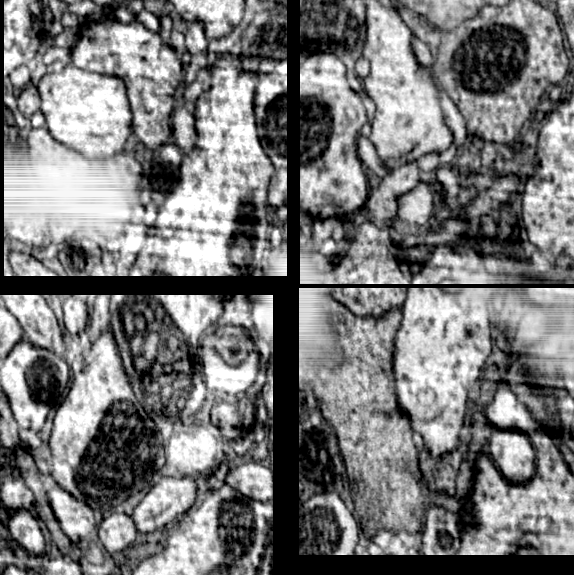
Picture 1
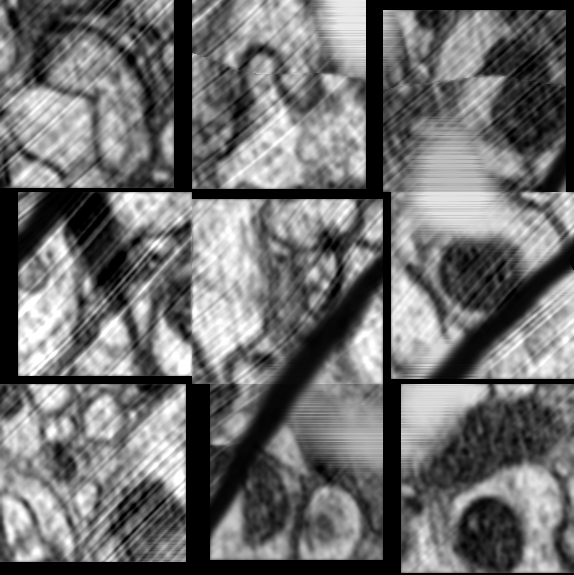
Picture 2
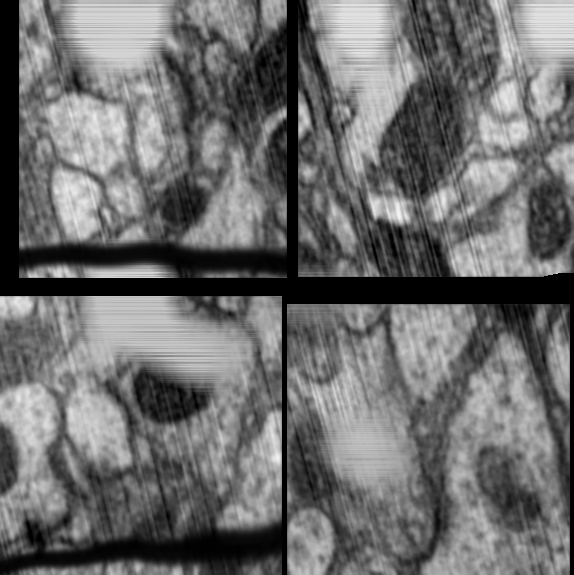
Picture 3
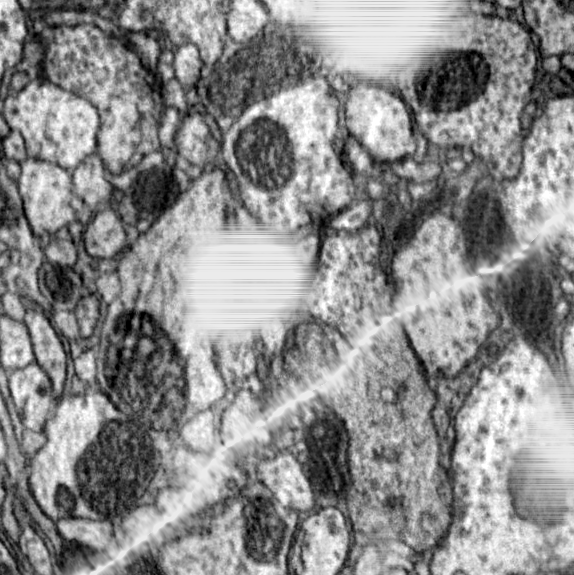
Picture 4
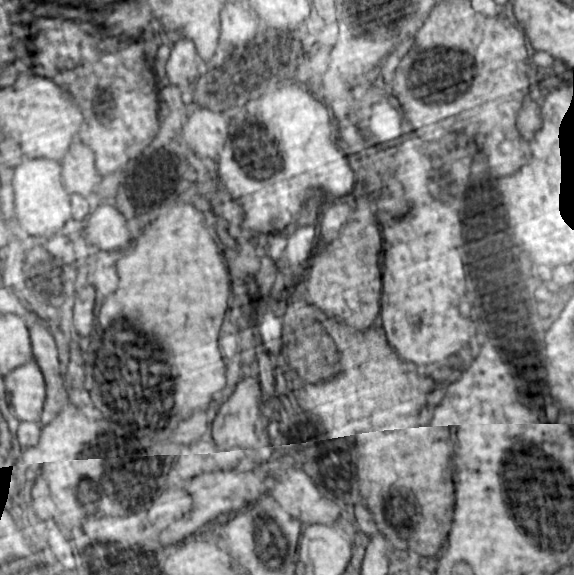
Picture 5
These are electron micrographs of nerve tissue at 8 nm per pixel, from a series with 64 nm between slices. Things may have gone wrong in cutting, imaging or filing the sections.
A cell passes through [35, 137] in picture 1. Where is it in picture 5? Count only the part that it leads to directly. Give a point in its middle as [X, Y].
[42, 206]

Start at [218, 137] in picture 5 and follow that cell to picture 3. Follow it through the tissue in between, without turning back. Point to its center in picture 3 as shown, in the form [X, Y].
[214, 139]

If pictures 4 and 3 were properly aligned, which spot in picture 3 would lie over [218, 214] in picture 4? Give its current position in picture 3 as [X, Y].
[248, 228]

